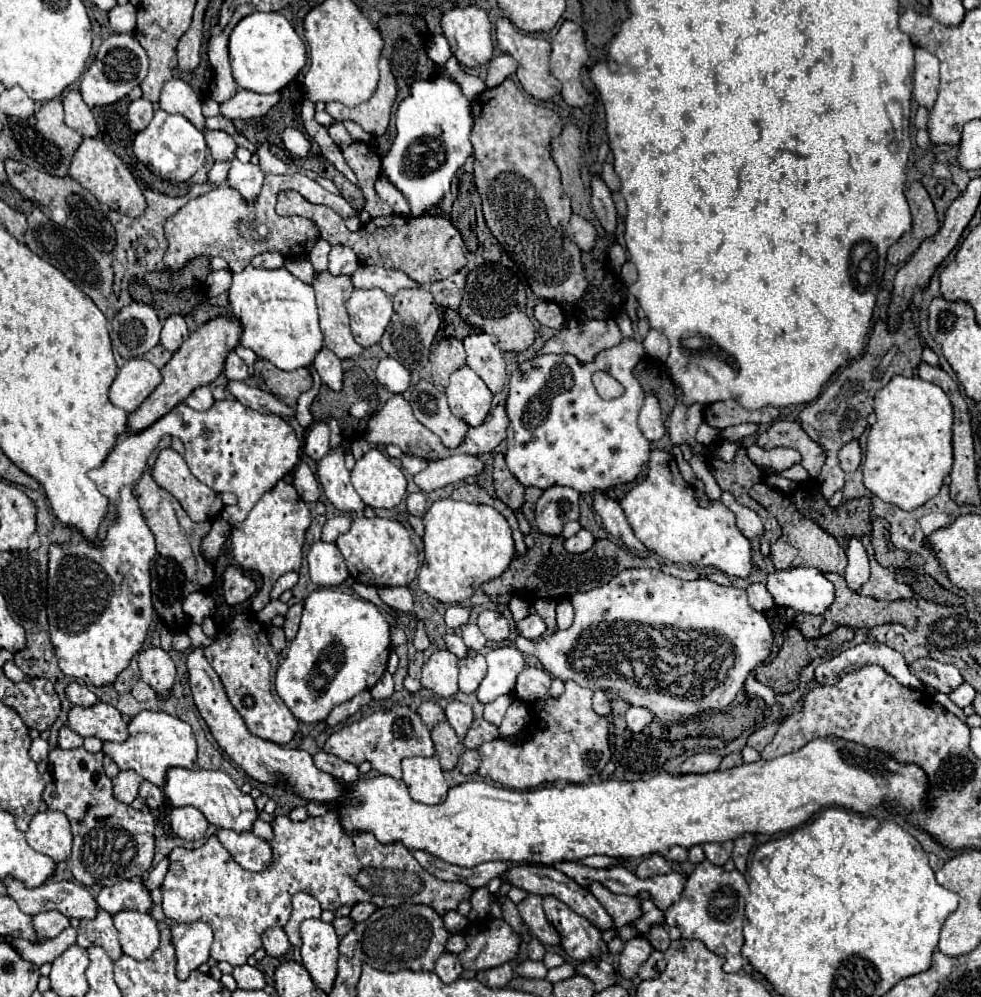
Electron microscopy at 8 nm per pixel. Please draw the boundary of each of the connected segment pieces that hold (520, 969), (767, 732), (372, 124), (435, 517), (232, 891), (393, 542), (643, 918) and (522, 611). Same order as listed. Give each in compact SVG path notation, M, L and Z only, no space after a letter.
M530 959L522 961L522 963L516 967L516 973L522 975L522 977L526 977L526 979L544 979L544 977L546 977L546 971L548 971L548 969L544 967L542 961L530 961Z
M770 723L770 725L754 731L754 733L748 737L748 745L750 745L752 749L756 749L756 751L762 751L762 749L774 739L776 731L778 731L778 723Z
M380 51L380 83L376 93L372 95L370 101L356 105L352 109L344 107L344 103L330 101L326 105L326 111L336 119L336 121L354 121L358 123L366 133L370 135L384 135L388 121L390 121L390 109L392 103L396 101L396 79L390 71L390 65Z
M440 499L426 511L424 525L424 563L418 571L418 587L446 605L470 599L482 583L500 577L514 559L510 525L494 507Z
M328 811L322 817L308 817L306 821L294 823L290 817L280 815L272 823L274 837L270 841L272 847L272 865L266 867L266 871L246 871L234 863L232 855L222 847L218 841L216 833L212 833L206 843L198 849L184 849L176 847L170 851L170 867L164 877L164 883L160 887L162 891L162 909L164 915L184 923L192 921L204 921L212 927L214 931L214 945L210 955L216 961L228 961L230 965L244 965L250 955L254 955L262 947L262 933L270 927L284 927L288 917L290 917L290 899L298 891L306 891L312 897L320 901L322 909L336 911L340 905L356 905L356 903L374 903L376 907L392 907L392 905L402 905L402 903L422 903L438 911L438 915L444 915L450 909L456 909L462 899L468 899L472 889L464 883L448 883L442 881L428 871L424 871L414 855L402 847L402 843L394 845L382 845L376 841L374 835L370 833L356 833L356 835L346 835L340 827L338 813Z
M356 517L348 533L340 535L336 541L338 549L342 551L350 577L360 583L370 583L376 587L386 585L410 585L416 577L416 569L420 565L418 551L410 539L408 529L400 521L390 519L368 519Z
M646 893L638 895L638 899L640 899L642 915L640 915L634 923L630 923L630 925L632 925L642 937L646 937L646 931L650 931L650 927L654 927L654 925L664 925L664 911L658 909L658 907L654 905L654 899L650 899L650 895L646 895Z
M512 597L512 601L508 603L508 607L510 607L510 611L512 611L512 615L514 615L516 621L524 619L529 614L527 602L519 597Z

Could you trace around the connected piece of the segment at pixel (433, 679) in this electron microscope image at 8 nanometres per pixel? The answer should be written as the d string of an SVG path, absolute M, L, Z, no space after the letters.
M436 651L422 669L422 687L434 691L440 697L452 697L458 693L458 657L450 651Z

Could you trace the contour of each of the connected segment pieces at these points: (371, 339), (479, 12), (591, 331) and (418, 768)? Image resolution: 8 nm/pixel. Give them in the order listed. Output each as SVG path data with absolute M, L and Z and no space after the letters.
M354 289L346 301L350 315L352 337L362 347L370 347L380 341L386 325L392 317L392 299L380 289Z
M456 7L444 13L442 31L460 65L480 67L492 59L492 23L484 9Z
M576 319L568 321L564 329L546 341L544 349L540 353L570 353L578 357L582 363L590 363L594 355L604 347L614 347L622 341L622 333L616 325L616 321L584 321L578 323Z
M436 755L402 759L402 781L408 785L410 797L414 801L420 801L420 803L426 803L426 805L436 805L436 803L442 803L446 799L448 783L446 783L446 777L444 777L444 773L440 769L440 763L438 763Z

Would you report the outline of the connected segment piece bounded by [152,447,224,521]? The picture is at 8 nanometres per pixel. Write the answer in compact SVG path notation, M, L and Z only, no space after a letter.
M170 447L158 453L152 477L180 501L192 521L212 521L224 509L220 493L200 483L190 473L184 457Z

